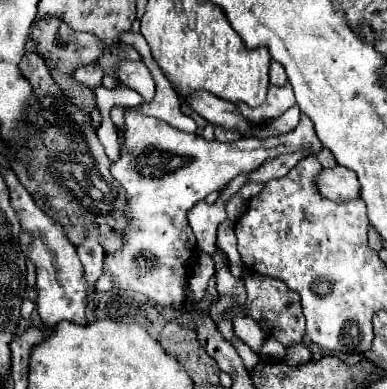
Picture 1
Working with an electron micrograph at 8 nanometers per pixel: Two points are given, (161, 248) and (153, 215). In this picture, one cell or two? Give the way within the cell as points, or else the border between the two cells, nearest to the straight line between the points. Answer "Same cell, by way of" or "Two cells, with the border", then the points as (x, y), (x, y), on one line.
Same cell, by way of (150, 232)

